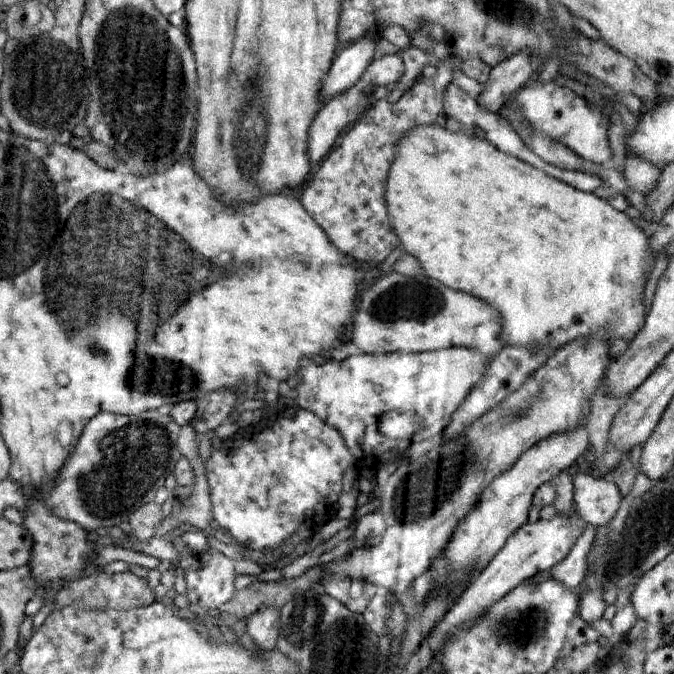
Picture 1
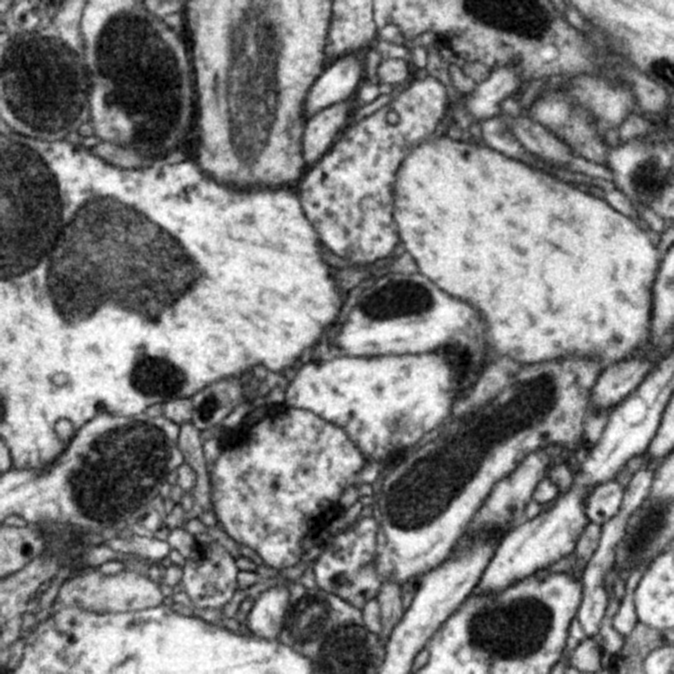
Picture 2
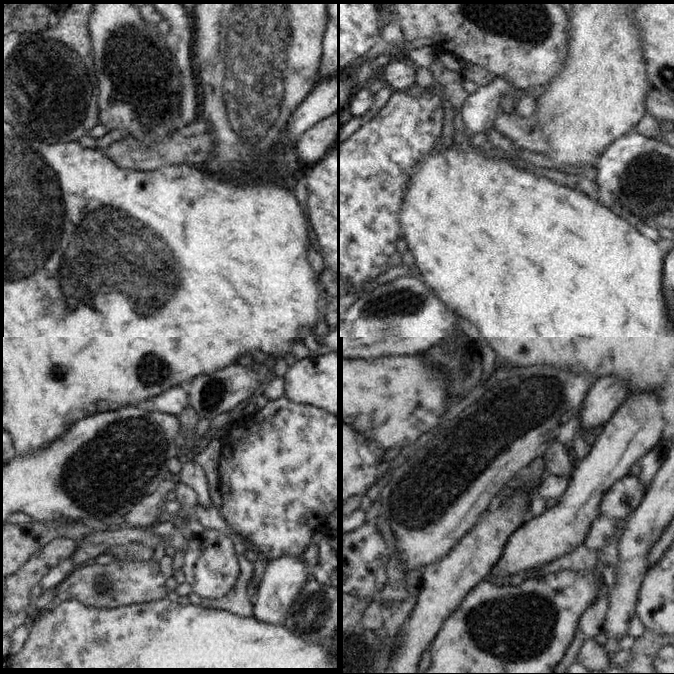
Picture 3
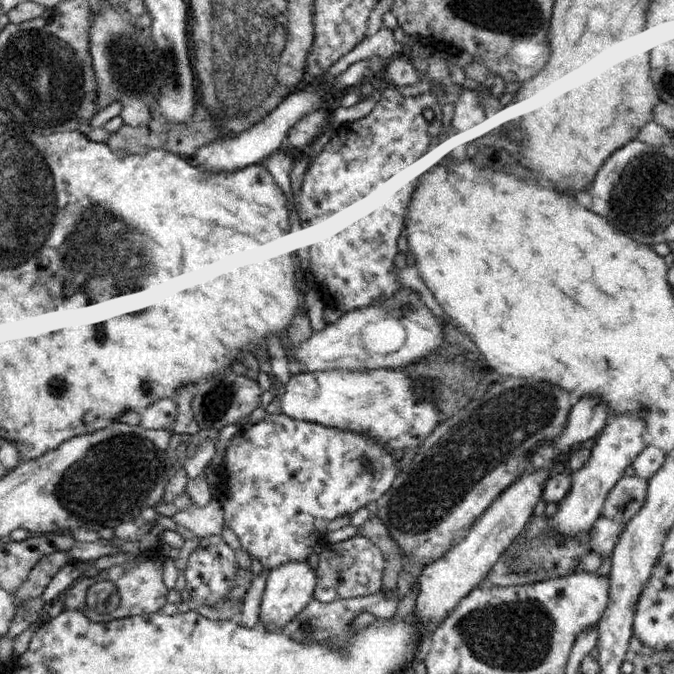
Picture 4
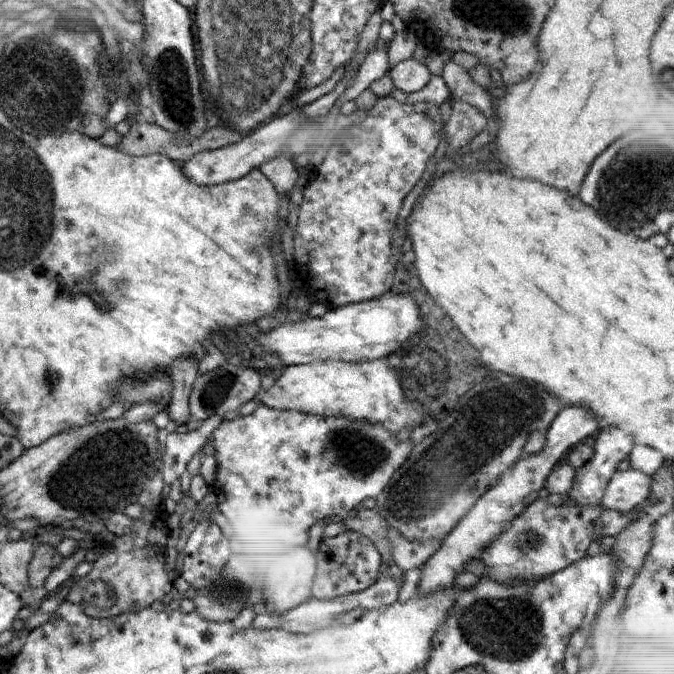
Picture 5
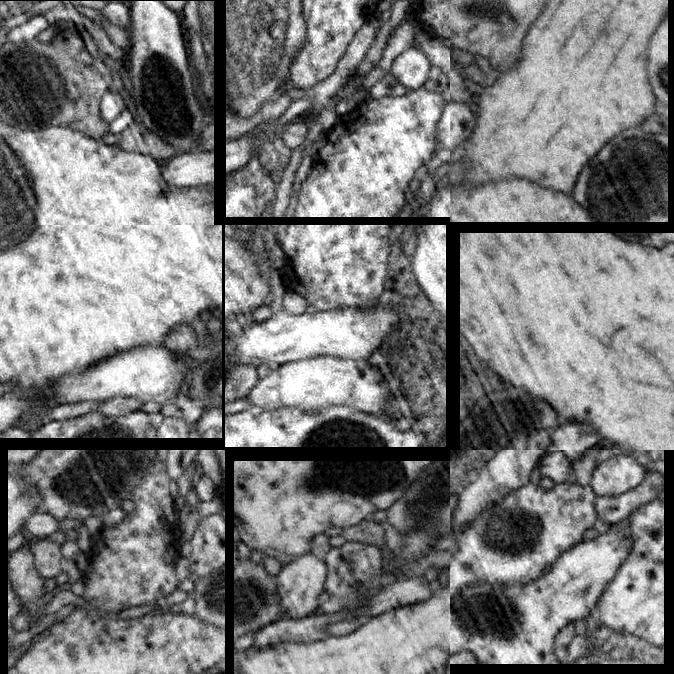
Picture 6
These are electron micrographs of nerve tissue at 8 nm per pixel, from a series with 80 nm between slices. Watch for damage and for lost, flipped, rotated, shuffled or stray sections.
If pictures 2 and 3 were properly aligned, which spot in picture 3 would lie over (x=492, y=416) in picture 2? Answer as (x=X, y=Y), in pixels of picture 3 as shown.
(x=498, y=415)

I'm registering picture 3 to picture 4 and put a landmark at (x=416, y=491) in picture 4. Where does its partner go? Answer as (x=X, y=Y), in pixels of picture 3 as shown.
(x=419, y=482)

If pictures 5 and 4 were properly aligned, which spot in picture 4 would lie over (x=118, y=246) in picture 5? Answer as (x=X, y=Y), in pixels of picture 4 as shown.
(x=115, y=240)

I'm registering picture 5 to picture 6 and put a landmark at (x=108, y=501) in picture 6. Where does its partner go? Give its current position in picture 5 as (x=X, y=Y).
(x=101, y=502)

